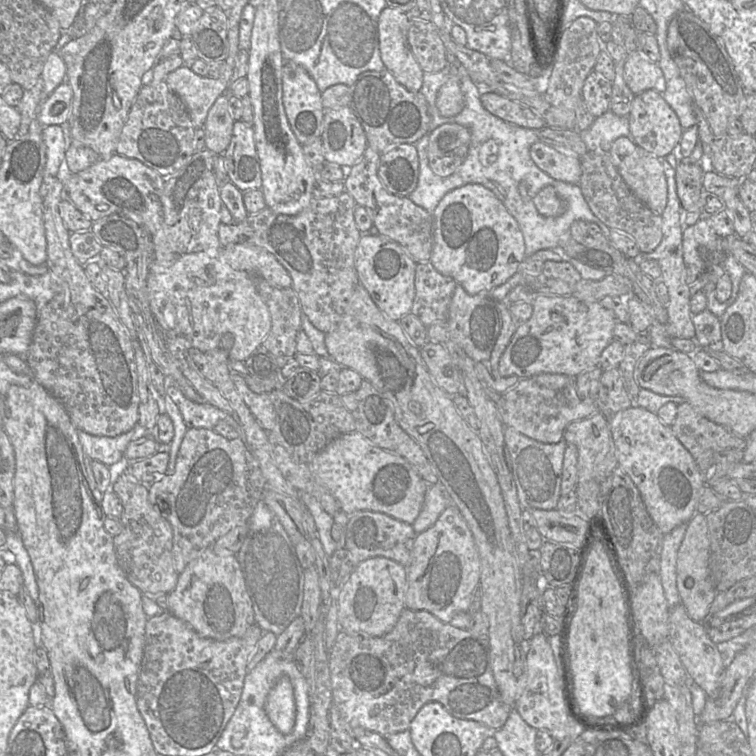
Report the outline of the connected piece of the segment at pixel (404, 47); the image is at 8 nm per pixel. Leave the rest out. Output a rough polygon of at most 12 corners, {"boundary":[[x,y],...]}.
{"boundary":[[379,16],[381,59],[395,79],[420,92],[424,71],[407,43],[409,17]]}

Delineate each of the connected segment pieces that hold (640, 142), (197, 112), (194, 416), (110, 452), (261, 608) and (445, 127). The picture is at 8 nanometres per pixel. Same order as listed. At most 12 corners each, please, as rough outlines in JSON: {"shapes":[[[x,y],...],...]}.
{"shapes":[[[660,92],[635,95],[630,138],[658,158],[684,129]],[[237,55],[218,79],[186,66],[166,84],[184,104],[194,127],[229,88]],[[167,377],[166,395],[188,428],[213,430],[225,422],[237,432],[232,414],[206,402],[191,401]],[[138,424],[116,437],[77,433],[84,454],[108,467],[131,441],[151,437]],[[260,500],[235,556],[255,624],[281,634],[300,616],[305,570]],[[445,123],[429,133],[433,173],[452,175],[471,143],[467,127]]]}

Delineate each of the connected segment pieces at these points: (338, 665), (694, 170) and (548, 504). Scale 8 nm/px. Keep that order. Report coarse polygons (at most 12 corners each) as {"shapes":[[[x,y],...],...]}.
{"shapes":[[[405,608],[330,651],[333,755],[439,702],[493,731],[514,708],[488,635]],[[680,162],[676,191],[687,212],[700,210],[707,164]],[[504,427],[522,508],[556,509],[567,442]]]}

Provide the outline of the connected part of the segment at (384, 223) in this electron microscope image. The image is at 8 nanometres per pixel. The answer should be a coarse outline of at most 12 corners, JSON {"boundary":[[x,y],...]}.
{"boundary":[[371,147],[347,171],[345,192],[372,212],[375,233],[430,262],[433,216],[385,190]]}

